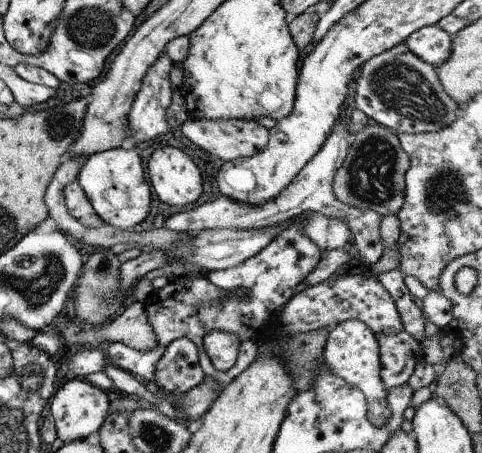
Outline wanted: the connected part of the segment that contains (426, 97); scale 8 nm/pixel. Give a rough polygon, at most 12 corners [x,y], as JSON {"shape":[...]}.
{"shape":[[405,42],[366,60],[356,109],[398,135],[462,108]]}

